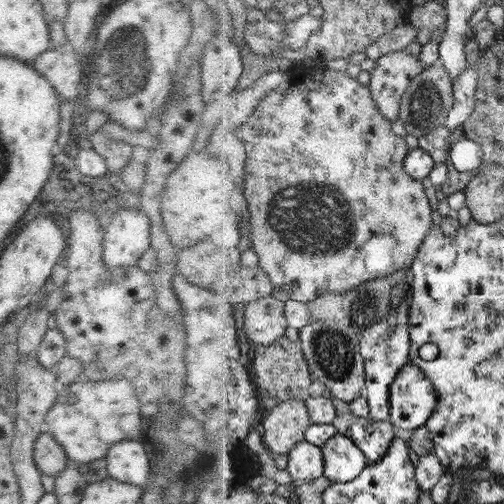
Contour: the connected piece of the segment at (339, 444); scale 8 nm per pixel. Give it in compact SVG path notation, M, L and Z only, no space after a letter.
M338 433L323 446L326 458L325 475L333 483L356 480L369 465L362 447L349 435Z

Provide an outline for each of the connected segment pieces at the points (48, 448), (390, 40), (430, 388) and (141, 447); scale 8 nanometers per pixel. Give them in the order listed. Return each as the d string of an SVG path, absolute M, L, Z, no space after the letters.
M46 430L36 439L33 456L41 474L50 476L55 476L60 470L64 470L69 459L54 435Z
M412 22L402 23L370 45L365 51L366 55L374 61L380 60L380 58L393 51L404 50L414 42L419 42L418 34L420 34L420 29L414 26Z
M414 363L402 368L392 391L391 421L400 428L415 431L426 425L438 409L437 386Z
M122 440L105 456L110 477L144 487L152 475L149 447L138 440Z

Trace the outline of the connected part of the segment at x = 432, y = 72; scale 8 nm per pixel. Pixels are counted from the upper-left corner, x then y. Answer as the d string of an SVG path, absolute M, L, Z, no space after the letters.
M440 61L412 80L402 98L402 110L398 117L405 123L408 133L419 138L428 135L434 128L447 126L448 115L455 102L455 79Z

